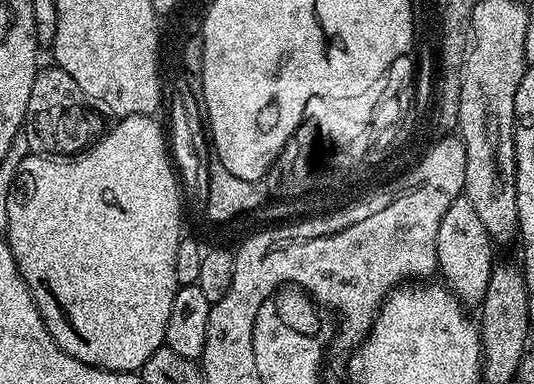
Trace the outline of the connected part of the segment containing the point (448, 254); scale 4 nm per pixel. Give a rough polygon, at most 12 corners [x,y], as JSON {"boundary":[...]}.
{"boundary":[[455,200],[438,226],[436,262],[461,304],[483,301],[492,239]]}

